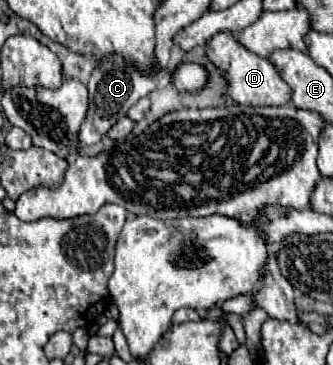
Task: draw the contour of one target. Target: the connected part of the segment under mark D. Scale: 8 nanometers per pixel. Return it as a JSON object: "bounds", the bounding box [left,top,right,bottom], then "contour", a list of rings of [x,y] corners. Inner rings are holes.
{"bounds":[208,32,292,106],"contour":[[[220,32],[208,42],[208,58],[216,62],[216,66],[224,68],[230,78],[228,96],[236,104],[252,104],[252,106],[284,106],[290,102],[292,88],[280,78],[270,58],[256,56],[254,52],[248,52],[244,44],[236,40],[232,32]]]}

